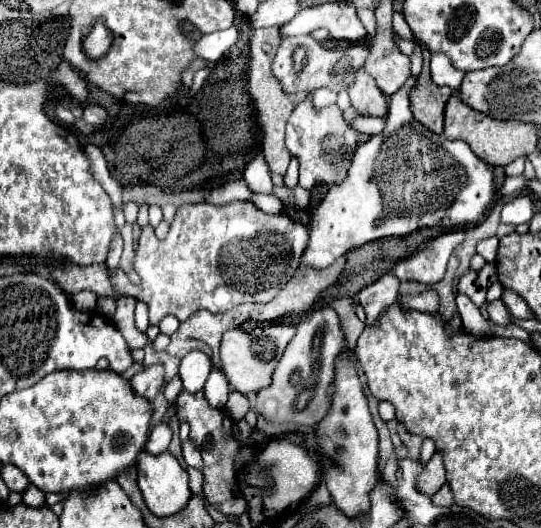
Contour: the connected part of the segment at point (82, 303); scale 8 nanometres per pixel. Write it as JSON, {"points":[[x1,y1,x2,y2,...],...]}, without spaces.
{"points":[[83,289,83,291,75,293,75,295,71,297,71,301,73,301,73,307,75,307,77,311,93,311,93,309,95,309,95,301,97,301,97,293]]}

